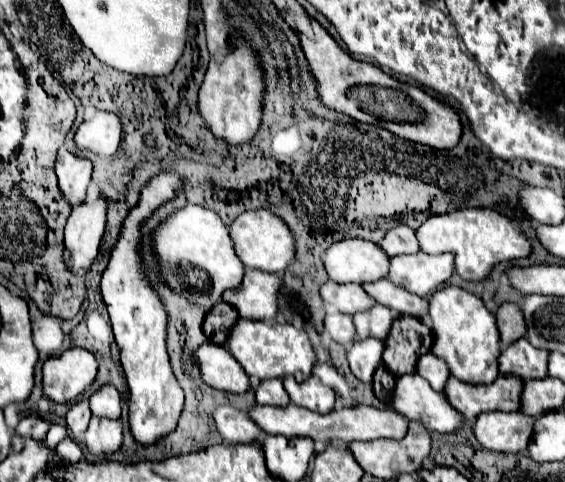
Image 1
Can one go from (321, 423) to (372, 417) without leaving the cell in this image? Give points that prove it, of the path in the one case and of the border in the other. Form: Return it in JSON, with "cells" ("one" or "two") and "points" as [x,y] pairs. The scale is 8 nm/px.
{"cells":"one","points":[[346,416]]}

